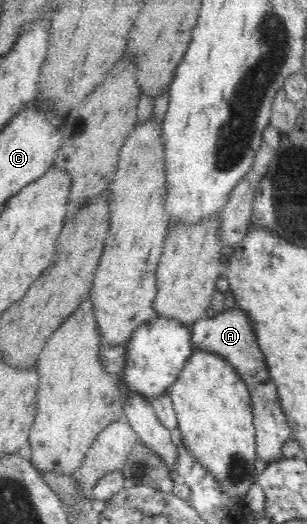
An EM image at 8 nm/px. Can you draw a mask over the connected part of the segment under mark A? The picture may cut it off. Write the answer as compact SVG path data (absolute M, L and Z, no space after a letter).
M235 307L220 312L216 317L199 319L189 329L192 335L191 343L195 346L195 349L219 355L245 381L252 405L258 458L265 463L281 458L282 447L291 437L290 427L286 415L282 411L275 385L271 381L271 375L265 367L265 361L263 361L265 355L261 353L261 349L257 345L252 321L249 320L243 310L239 311Z

